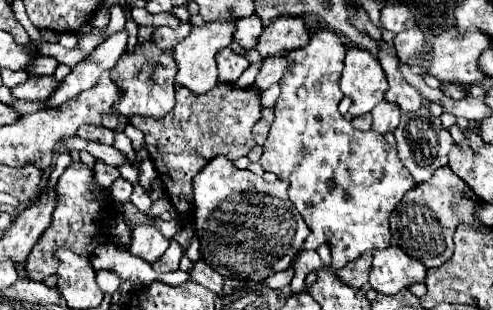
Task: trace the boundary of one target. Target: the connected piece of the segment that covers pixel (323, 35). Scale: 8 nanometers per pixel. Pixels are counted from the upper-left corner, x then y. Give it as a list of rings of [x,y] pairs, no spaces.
[[[322,28],[310,36],[310,42],[304,48],[284,54],[288,60],[288,68],[280,80],[282,94],[274,106],[276,118],[264,142],[264,154],[260,158],[260,164],[266,172],[274,172],[280,180],[290,182],[288,196],[312,230],[302,250],[316,250],[320,244],[328,244],[332,250],[334,270],[344,268],[350,260],[362,256],[366,250],[390,246],[390,214],[402,200],[402,196],[416,186],[414,178],[400,162],[396,148],[388,146],[384,136],[378,136],[372,130],[360,132],[352,128],[352,124],[338,112],[338,102],[344,96],[340,90],[340,74],[344,68],[346,52],[348,46],[344,38]]]

